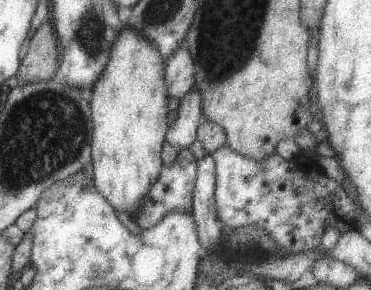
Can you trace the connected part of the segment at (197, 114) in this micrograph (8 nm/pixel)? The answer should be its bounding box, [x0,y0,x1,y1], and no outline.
[164,85,203,150]

